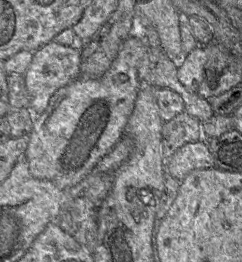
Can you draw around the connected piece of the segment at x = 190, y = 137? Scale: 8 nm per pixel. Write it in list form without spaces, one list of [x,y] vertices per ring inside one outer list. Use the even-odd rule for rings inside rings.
[[[182,112],[162,126],[162,154],[168,160],[183,145],[196,142],[203,137],[202,122]]]

